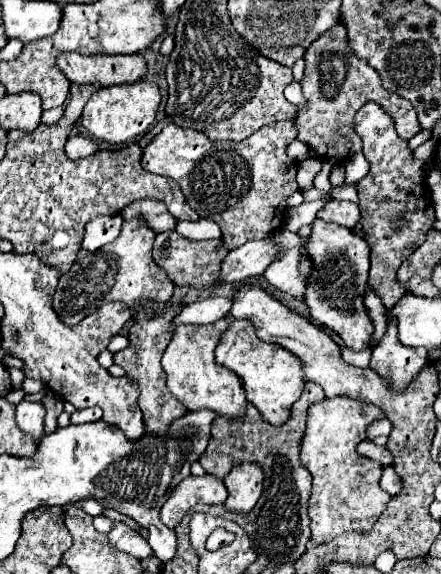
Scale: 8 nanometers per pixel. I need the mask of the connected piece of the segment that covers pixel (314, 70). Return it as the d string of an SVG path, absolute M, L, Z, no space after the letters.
M338 21L332 31L312 41L312 45L304 53L304 59L306 71L300 85L304 97L308 99L308 107L298 109L294 125L298 129L298 139L304 141L310 149L314 149L320 159L340 157L342 161L346 161L354 153L362 151L360 137L354 131L354 115L368 101L380 103L380 107L384 107L384 111L392 115L396 131L402 139L408 141L420 131L416 109L412 107L412 103L384 89L380 75L376 75L376 69L372 69L368 63L364 63L364 59L354 57L352 51L348 51L348 33L342 21Z

